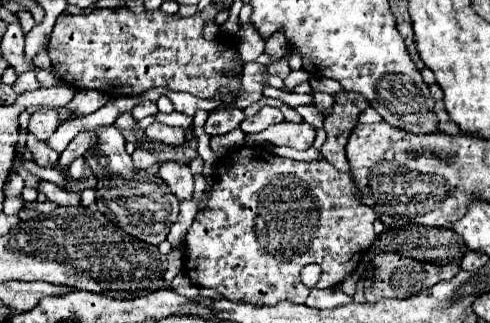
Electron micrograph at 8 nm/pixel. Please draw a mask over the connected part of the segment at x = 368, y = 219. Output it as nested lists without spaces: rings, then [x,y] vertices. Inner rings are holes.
[[[240,148],[236,152],[228,152],[226,156],[222,156],[216,164],[216,176],[214,176],[214,184],[208,192],[208,200],[206,200],[206,208],[200,210],[192,222],[192,226],[188,228],[188,234],[186,234],[186,260],[184,260],[184,272],[190,276],[190,280],[196,284],[196,286],[206,286],[206,288],[212,288],[216,292],[220,292],[224,298],[232,300],[232,302],[248,302],[248,304],[278,304],[278,302],[294,302],[294,304],[304,304],[308,294],[310,294],[310,288],[306,288],[302,282],[300,282],[300,270],[306,266],[306,264],[320,264],[322,266],[322,276],[316,284],[316,288],[332,288],[332,286],[338,286],[348,274],[354,272],[354,268],[358,266],[362,254],[372,246],[372,242],[376,240],[376,232],[372,228],[376,220],[376,214],[374,214],[374,208],[370,208],[368,204],[364,204],[358,196],[358,190],[356,190],[356,184],[354,184],[354,178],[352,174],[348,172],[340,172],[336,168],[332,168],[332,164],[328,160],[312,160],[312,162],[296,162],[296,160],[290,160],[290,158],[282,158],[282,156],[276,156],[276,154],[270,154],[266,148]]]

